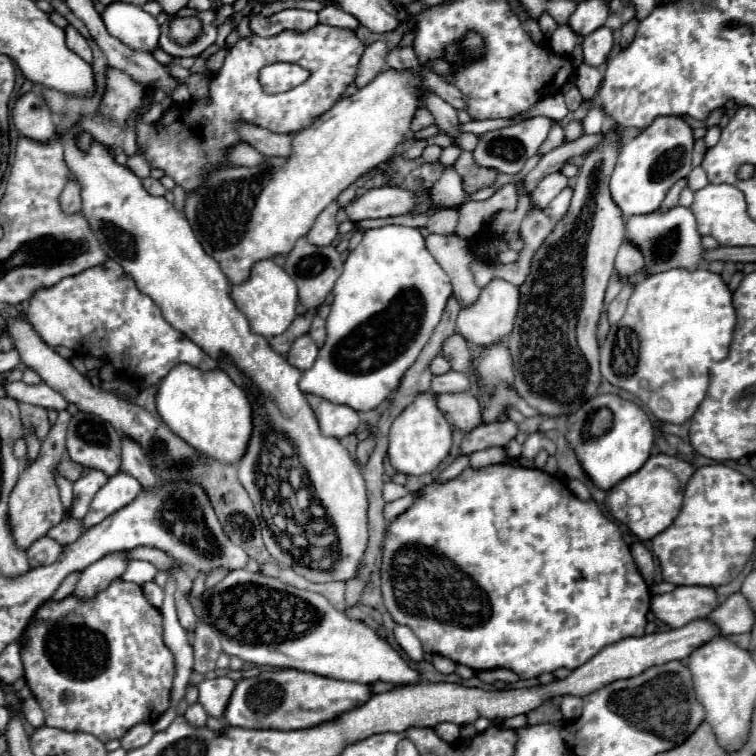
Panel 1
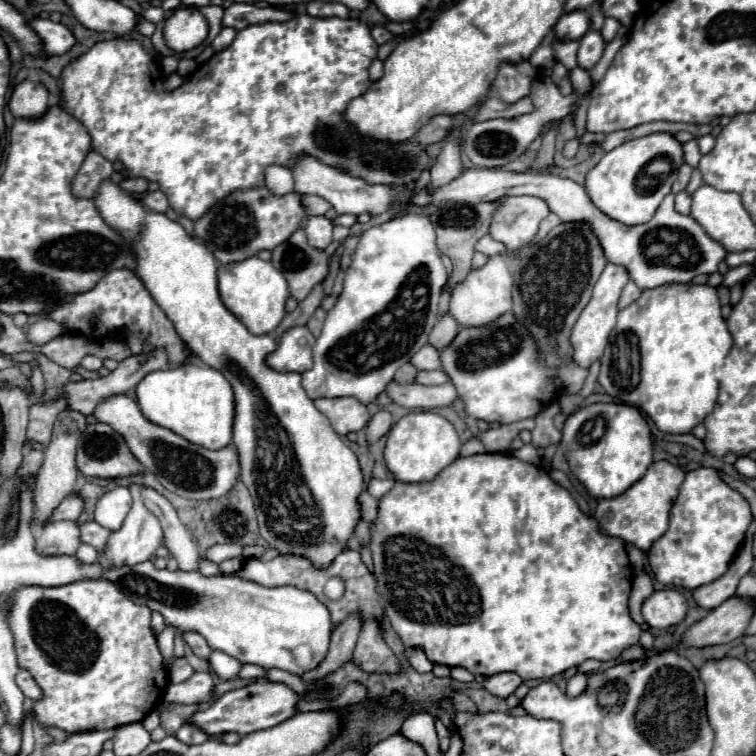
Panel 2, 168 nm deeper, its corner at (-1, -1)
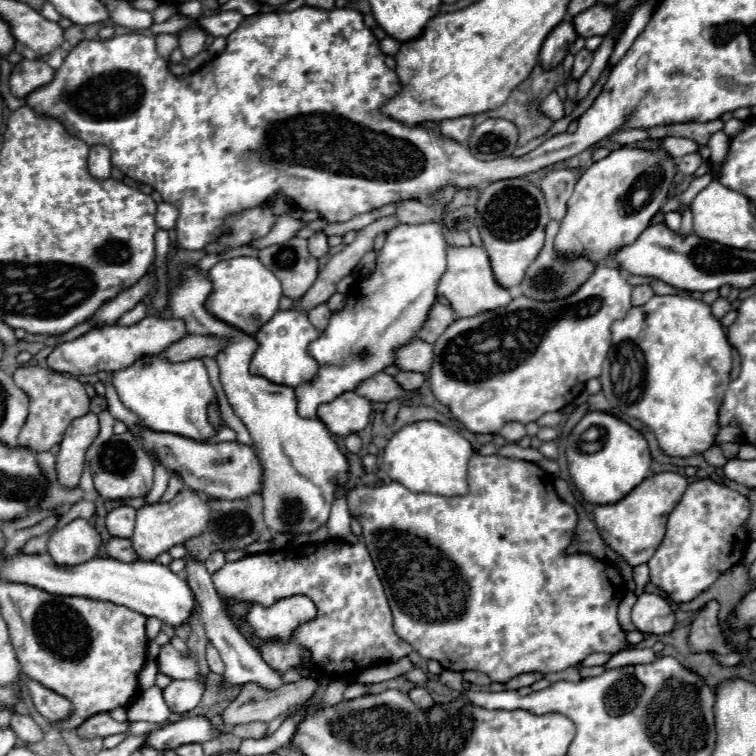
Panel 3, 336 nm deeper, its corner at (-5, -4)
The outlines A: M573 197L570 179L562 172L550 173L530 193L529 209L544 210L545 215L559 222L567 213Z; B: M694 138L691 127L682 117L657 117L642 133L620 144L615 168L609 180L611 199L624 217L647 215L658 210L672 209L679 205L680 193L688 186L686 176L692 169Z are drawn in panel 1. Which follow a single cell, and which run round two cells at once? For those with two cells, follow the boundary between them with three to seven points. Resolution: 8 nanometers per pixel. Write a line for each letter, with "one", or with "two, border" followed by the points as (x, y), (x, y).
A: two, border (569, 185), (556, 197), (544, 210)
B: two, border (685, 178), (679, 178), (668, 189), (660, 204), (660, 209)

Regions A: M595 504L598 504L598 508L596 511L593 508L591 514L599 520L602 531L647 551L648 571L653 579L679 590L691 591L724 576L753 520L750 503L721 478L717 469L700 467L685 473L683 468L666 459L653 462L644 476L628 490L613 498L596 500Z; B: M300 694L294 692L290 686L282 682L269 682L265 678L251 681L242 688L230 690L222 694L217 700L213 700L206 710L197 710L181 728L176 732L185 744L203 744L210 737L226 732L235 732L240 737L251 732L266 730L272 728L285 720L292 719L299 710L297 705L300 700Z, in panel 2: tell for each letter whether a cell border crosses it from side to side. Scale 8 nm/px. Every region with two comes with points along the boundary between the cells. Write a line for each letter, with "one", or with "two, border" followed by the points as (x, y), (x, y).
A: two, border (686, 473), (669, 509), (668, 524), (665, 531), (646, 550)
B: two, border (188, 720), (201, 727), (210, 736)

